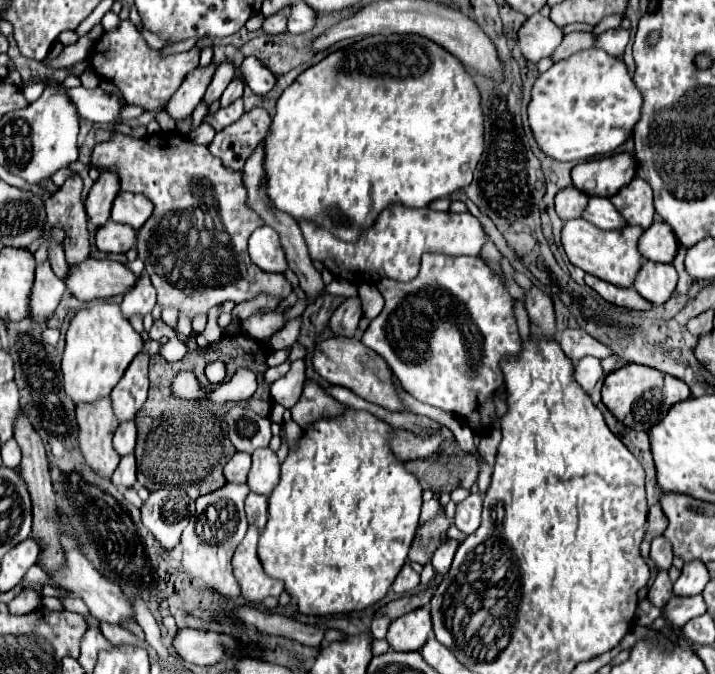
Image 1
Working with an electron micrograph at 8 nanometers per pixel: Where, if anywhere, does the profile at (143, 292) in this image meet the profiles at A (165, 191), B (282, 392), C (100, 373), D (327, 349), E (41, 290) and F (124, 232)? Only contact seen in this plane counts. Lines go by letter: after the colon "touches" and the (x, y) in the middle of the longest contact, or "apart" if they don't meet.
A: touches (152, 285)
B: apart
C: touches (122, 314)
D: apart
E: apart
F: apart

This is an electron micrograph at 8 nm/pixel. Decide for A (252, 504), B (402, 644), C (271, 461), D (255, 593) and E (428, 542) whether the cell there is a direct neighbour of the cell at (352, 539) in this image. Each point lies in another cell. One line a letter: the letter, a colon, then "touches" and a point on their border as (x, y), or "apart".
A: touches (267, 515)
B: apart
C: touches (278, 480)
D: touches (262, 566)
E: touches (412, 542)

